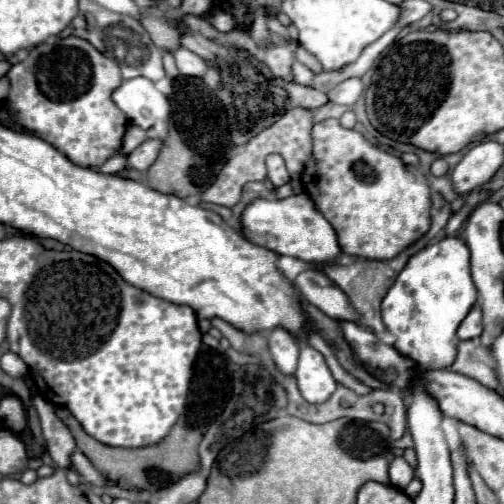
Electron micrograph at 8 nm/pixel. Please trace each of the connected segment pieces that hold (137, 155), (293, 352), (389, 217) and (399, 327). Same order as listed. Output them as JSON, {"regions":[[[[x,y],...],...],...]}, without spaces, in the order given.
{"regions":[[[[145,140],[139,148],[135,148],[129,156],[127,156],[127,168],[145,172],[157,158],[161,148],[161,140]]],[[[277,326],[273,328],[269,336],[269,350],[271,356],[277,364],[277,368],[283,374],[293,374],[297,368],[297,358],[299,358],[299,340],[293,336],[289,330]]],[[[339,120],[315,124],[311,136],[313,152],[305,162],[301,184],[333,224],[345,254],[389,260],[429,230],[431,190],[417,168],[373,146],[363,134],[343,128]]],[[[445,236],[439,242],[419,250],[409,258],[405,268],[399,272],[395,284],[389,288],[387,296],[381,304],[381,316],[387,330],[397,338],[395,348],[415,360],[421,370],[431,368],[449,368],[455,362],[455,344],[457,344],[457,328],[469,310],[477,302],[477,288],[469,276],[469,250],[465,240],[459,236]]]]}

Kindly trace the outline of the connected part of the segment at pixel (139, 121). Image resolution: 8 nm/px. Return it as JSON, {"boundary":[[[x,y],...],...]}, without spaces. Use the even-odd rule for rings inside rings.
{"boundary":[[[145,76],[123,80],[113,92],[113,102],[129,118],[131,124],[149,130],[155,122],[167,120],[171,114],[170,100],[173,82],[165,76],[152,81]]]}

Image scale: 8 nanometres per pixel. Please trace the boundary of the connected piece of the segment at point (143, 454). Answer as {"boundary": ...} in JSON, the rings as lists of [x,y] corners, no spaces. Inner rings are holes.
{"boundary":[[[59,406],[57,416],[67,424],[67,428],[71,430],[71,434],[77,442],[77,448],[91,460],[91,464],[99,472],[103,472],[103,476],[107,476],[109,480],[119,480],[117,486],[121,486],[121,488],[157,490],[157,488],[163,488],[169,482],[181,478],[183,474],[193,472],[195,468],[199,468],[197,446],[199,446],[199,440],[203,436],[197,428],[189,428],[185,424],[185,418],[179,418],[177,424],[171,428],[171,432],[157,444],[143,446],[143,448],[115,448],[115,446],[107,446],[107,444],[101,444],[95,438],[91,438],[67,408]]]}

